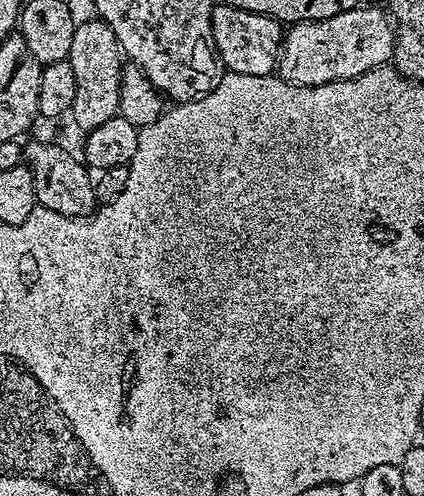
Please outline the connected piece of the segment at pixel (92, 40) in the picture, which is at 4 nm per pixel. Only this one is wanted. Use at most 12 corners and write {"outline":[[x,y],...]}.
{"outline":[[77,24],[70,106],[87,134],[120,111],[123,52],[111,27]]}

